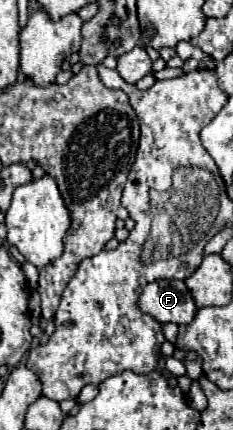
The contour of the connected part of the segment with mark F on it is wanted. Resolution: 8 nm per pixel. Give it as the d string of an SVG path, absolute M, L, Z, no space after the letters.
M154 280L146 284L138 298L138 308L160 324L188 324L196 314L190 290L182 280Z

